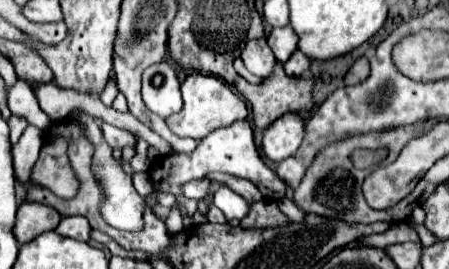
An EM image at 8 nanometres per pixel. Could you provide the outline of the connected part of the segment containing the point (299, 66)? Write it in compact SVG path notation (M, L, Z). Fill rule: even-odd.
M295 51L289 61L285 63L285 73L287 75L295 75L295 77L301 77L305 71L309 71L309 65L311 65L311 59L303 53L303 51Z

